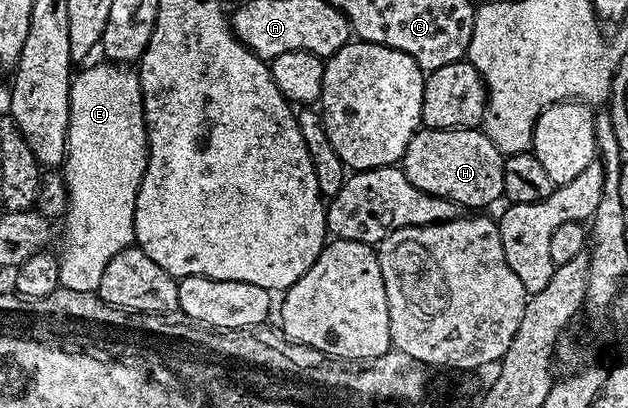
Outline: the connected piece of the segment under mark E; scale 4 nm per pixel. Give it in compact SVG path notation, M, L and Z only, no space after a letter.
M101 62L94 64L91 68L86 68L82 73L75 75L70 82L70 125L68 126L68 138L66 139L66 159L64 161L64 175L66 177L66 189L68 190L68 206L64 217L66 224L66 253L58 256L60 266L60 278L58 287L67 287L68 290L82 290L97 292L100 286L100 277L104 275L104 269L108 262L120 250L131 247L135 243L134 238L134 211L136 210L136 198L138 197L138 187L142 181L142 175L146 169L146 153L148 145L146 142L146 119L142 113L142 83L138 81L137 71L129 67L113 62Z

